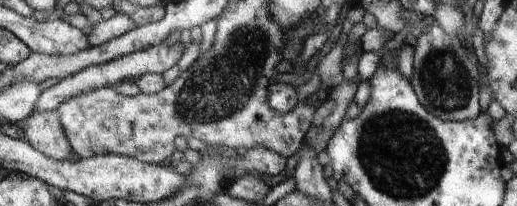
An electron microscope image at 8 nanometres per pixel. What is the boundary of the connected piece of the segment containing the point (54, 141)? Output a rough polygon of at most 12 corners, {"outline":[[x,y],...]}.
{"outline":[[57,109],[22,125],[41,153],[66,160],[74,147]]}

